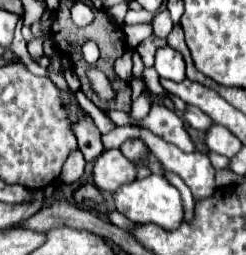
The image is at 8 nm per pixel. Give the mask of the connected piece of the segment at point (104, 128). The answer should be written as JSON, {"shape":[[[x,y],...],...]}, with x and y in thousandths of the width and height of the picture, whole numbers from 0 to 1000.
{"shape":[[[313,353],[305,361],[313,369],[313,384],[321,384],[321,408],[362,439],[362,451],[382,471],[394,502],[415,525],[439,522],[467,506],[476,490],[455,478],[329,353]]]}

